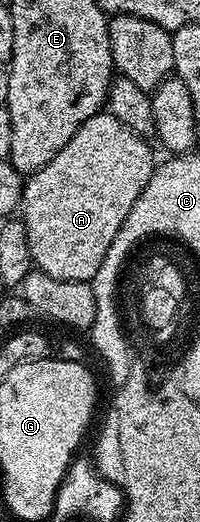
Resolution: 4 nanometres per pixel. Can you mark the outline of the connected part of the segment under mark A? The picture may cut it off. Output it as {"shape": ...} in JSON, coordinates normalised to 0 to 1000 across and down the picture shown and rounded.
{"shape":[[[495,216],[400,239],[360,270],[340,270],[340,278],[240,308],[240,316],[125,345],[100,418],[130,431],[140,477],[185,517],[300,538],[450,542],[465,536],[480,515],[500,515],[500,508],[520,508],[520,492],[540,492],[540,469],[560,469],[580,446],[600,446],[600,431],[620,431],[640,408],[660,408],[680,377],[720,370],[720,354],[740,354],[770,330],[780,303],[730,274],[745,272],[715,261],[600,239],[580,224]]]}

